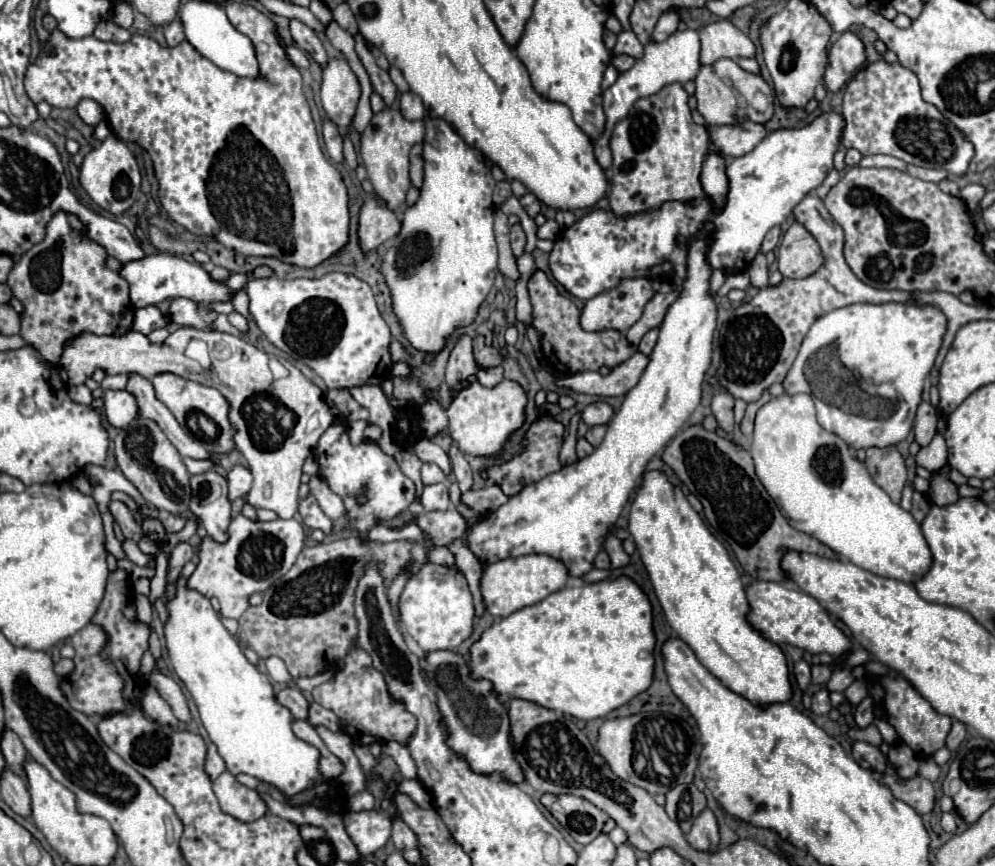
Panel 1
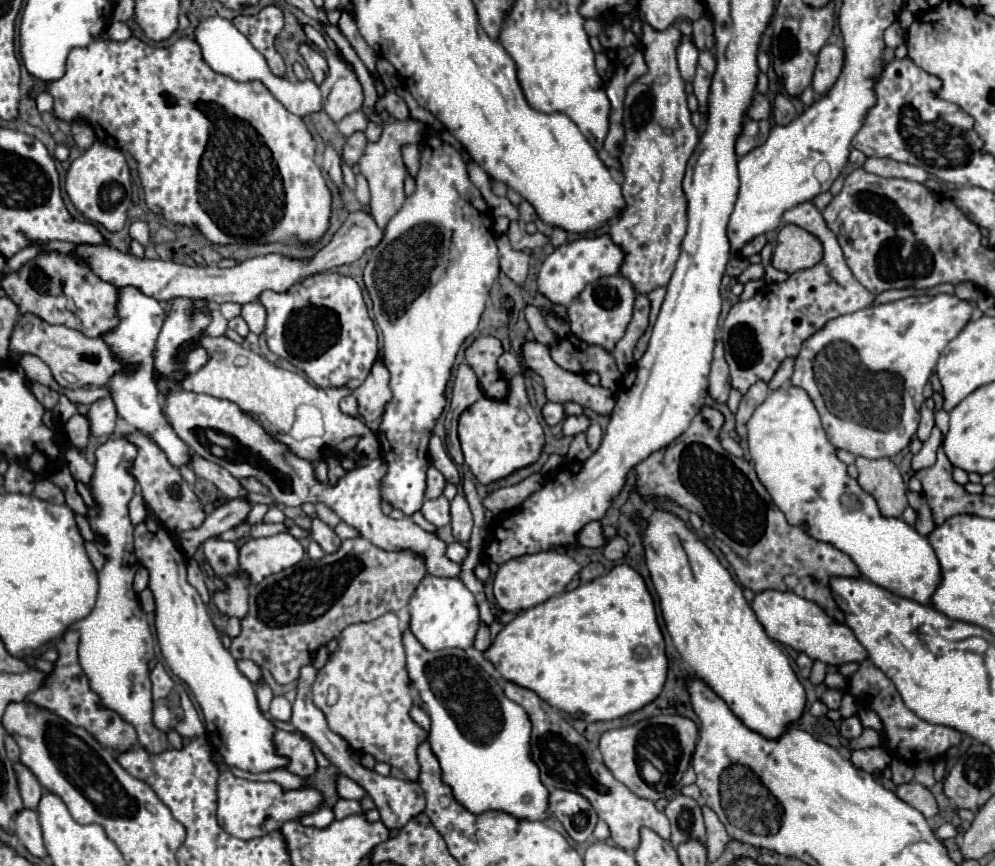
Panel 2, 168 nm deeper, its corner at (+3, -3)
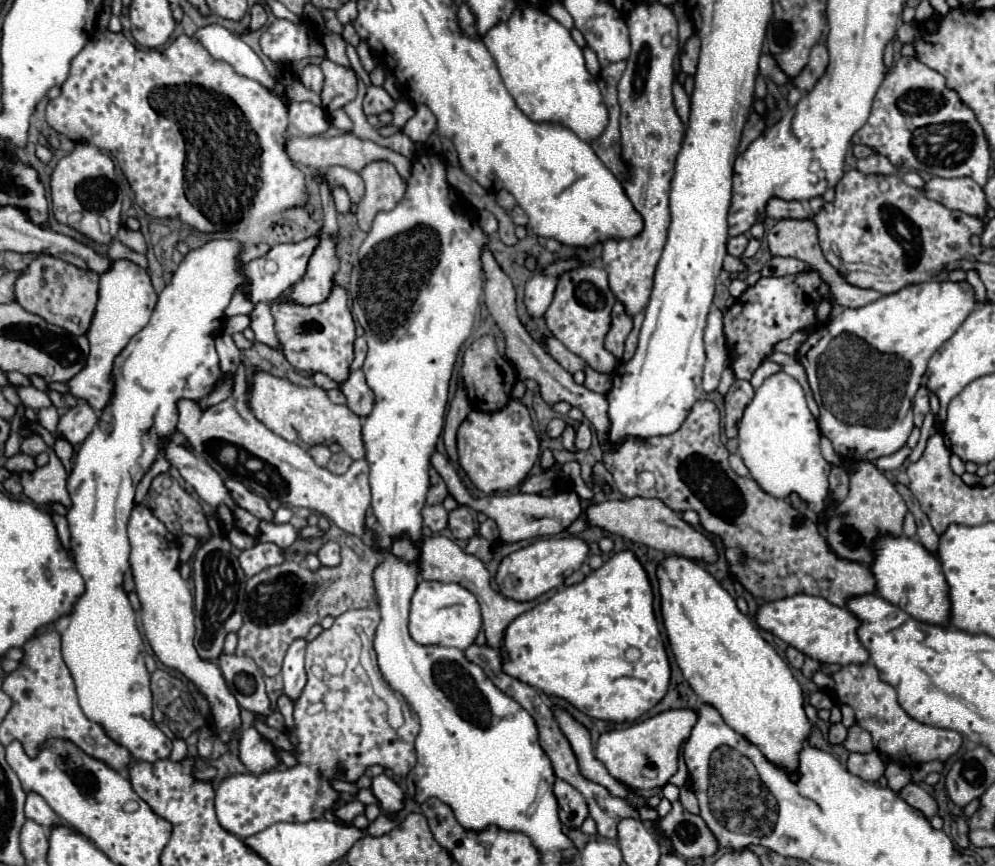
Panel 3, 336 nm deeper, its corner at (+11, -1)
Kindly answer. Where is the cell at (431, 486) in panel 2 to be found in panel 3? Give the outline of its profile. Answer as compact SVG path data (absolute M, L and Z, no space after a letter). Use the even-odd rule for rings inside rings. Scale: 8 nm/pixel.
M431 468L429 474L431 474L431 488L429 488L429 494L427 494L427 504L429 504L429 506L433 506L433 504L441 504L441 502L449 496L447 486L445 486L443 478L437 474L435 468Z

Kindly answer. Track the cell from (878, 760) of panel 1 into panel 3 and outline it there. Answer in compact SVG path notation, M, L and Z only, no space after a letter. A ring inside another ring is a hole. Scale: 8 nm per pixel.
M869 752L869 754L849 754L847 760L847 770L855 776L859 776L865 782L875 784L883 772L885 772L885 764L879 758L877 752Z

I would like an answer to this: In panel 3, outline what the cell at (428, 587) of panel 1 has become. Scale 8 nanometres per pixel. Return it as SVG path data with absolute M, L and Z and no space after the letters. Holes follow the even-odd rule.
M419 582L411 598L409 634L419 644L453 646L459 650L469 648L481 630L481 610L477 598L459 584L445 582Z

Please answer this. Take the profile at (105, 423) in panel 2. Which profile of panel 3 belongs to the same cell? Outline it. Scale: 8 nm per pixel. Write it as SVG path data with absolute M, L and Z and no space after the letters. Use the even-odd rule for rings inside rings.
M79 402L77 406L69 408L59 418L57 436L65 438L73 446L77 446L89 436L89 430L93 430L95 424L97 424L97 414L93 412L93 408L87 402Z

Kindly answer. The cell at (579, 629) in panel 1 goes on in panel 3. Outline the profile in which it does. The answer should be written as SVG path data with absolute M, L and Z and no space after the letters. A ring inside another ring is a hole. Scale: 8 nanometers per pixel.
M623 550L613 554L599 570L593 570L583 582L561 588L559 592L555 592L549 600L537 604L535 608L527 610L525 614L517 616L509 628L505 630L505 640L503 640L503 650L507 654L507 662L503 664L503 670L509 676L519 678L521 682L543 690L545 694L551 696L559 696L569 700L575 708L579 708L581 712L585 712L591 718L599 718L599 720L611 720L611 722L633 722L637 718L641 718L649 708L653 708L657 702L663 700L663 696L667 694L669 688L669 680L671 680L671 668L669 668L669 660L665 660L665 646L663 646L663 638L659 634L659 626L655 620L655 612L653 612L653 588L649 582L649 576L645 572L645 568L641 566L641 562L637 560L637 556L631 550ZM629 650L637 650L637 656L629 656Z

